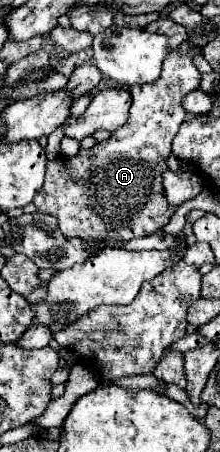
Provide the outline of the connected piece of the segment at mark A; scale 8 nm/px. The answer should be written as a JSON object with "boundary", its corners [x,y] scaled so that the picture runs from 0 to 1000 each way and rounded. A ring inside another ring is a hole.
{"boundary":[[[768,113],[741,135],[741,162],[705,184],[605,188],[605,232],[586,246],[586,268],[541,290],[505,294],[486,312],[459,312],[414,330],[368,330],[341,347],[259,343],[259,352],[232,352],[214,361],[205,405],[168,427],[168,440],[150,440],[168,467],[250,476],[295,529],[350,524],[386,533],[395,546],[423,546],[441,538],[468,546],[559,546],[559,538],[614,524],[686,520],[741,507],[795,467],[768,458],[741,423],[741,383],[759,378],[750,352],[777,347],[777,312],[841,263],[823,219],[868,197],[905,192],[905,175],[914,162],[868,139],[868,113],[850,113],[841,122]]]}

